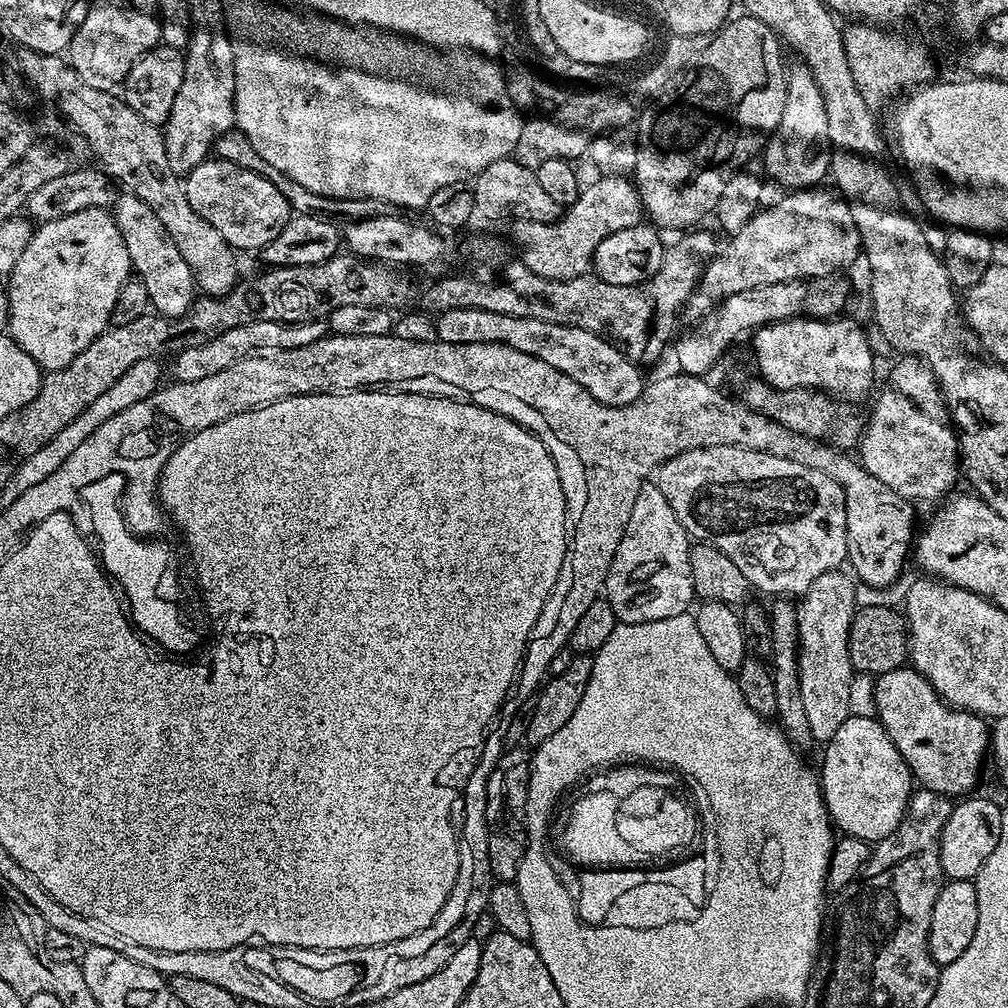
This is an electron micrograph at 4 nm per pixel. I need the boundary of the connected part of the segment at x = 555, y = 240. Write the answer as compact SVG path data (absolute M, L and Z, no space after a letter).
M601 175L600 180L593 185L586 185L579 189L576 201L567 205L566 211L554 222L530 222L529 220L511 221L511 243L520 247L520 260L527 271L538 274L542 278L551 280L569 280L579 276L589 275L592 268L592 255L598 248L598 242L610 234L618 234L618 230L633 228L641 223L642 209L640 195L636 192L636 185L628 176Z

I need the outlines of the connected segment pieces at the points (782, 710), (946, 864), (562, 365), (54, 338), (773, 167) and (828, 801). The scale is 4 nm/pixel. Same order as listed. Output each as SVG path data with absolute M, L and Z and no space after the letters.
M780 598L770 608L768 618L769 628L773 636L773 652L770 657L770 667L774 678L774 694L778 694L776 716L784 737L797 750L813 747L814 741L810 734L810 722L806 719L806 710L802 703L802 686L800 685L800 631L796 621L797 605L791 599Z
M969 795L953 803L950 818L946 818L946 826L942 830L940 857L942 870L948 880L975 881L978 870L986 866L986 858L994 854L994 846L998 846L998 838L1002 838L1001 805L995 804L992 800L983 800L976 795Z
M451 308L435 317L436 339L442 344L454 346L474 346L475 344L501 344L514 350L522 350L522 354L534 354L534 358L542 358L542 362L554 366L554 370L562 370L566 378L574 378L582 390L586 390L598 402L606 406L626 406L637 400L644 392L646 376L643 376L641 365L635 364L617 345L603 340L598 334L590 334L590 330L562 326L554 322L542 322L538 318L514 318L510 314L493 314L490 310L470 310L469 308Z
M90 208L41 223L33 231L30 246L22 250L22 258L18 258L12 272L6 276L10 298L7 331L44 372L62 370L111 325L114 302L118 302L118 294L131 275L130 254L111 211Z
M803 66L794 67L788 74L788 93L786 94L786 110L782 110L782 122L776 127L776 133L772 135L771 140L768 141L766 147L762 152L762 161L768 167L768 172L780 184L785 184L785 189L788 190L803 190L821 183L823 176L827 177L830 172L830 145L828 142L828 131L826 130L826 106L822 106L822 94L818 90L818 86L814 82L814 78L810 74L810 70Z
M851 714L834 730L834 738L824 745L824 765L818 768L818 779L824 793L824 804L828 808L831 823L843 835L856 836L860 840L875 842L886 838L902 822L908 808L908 799L914 791L914 777L908 763L898 754L898 746L890 742L890 734L875 716L853 716Z

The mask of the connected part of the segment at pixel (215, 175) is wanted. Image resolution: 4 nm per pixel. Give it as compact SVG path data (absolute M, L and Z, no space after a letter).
M209 158L194 166L183 177L186 198L231 248L256 248L263 250L274 238L286 222L292 219L294 209L288 205L284 192L276 180L262 178L254 170L246 170L242 166L234 166L234 162L226 162Z

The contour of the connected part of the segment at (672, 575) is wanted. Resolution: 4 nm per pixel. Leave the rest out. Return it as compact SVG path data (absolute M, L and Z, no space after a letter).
M655 482L643 484L638 490L638 498L634 498L633 509L630 510L630 522L626 522L622 542L618 542L614 562L610 562L610 570L604 580L603 595L610 602L617 621L621 624L658 622L662 618L683 616L693 607L694 593L690 578L690 537L688 531L676 521L674 510L670 510L670 502L666 502L662 490L658 490Z

